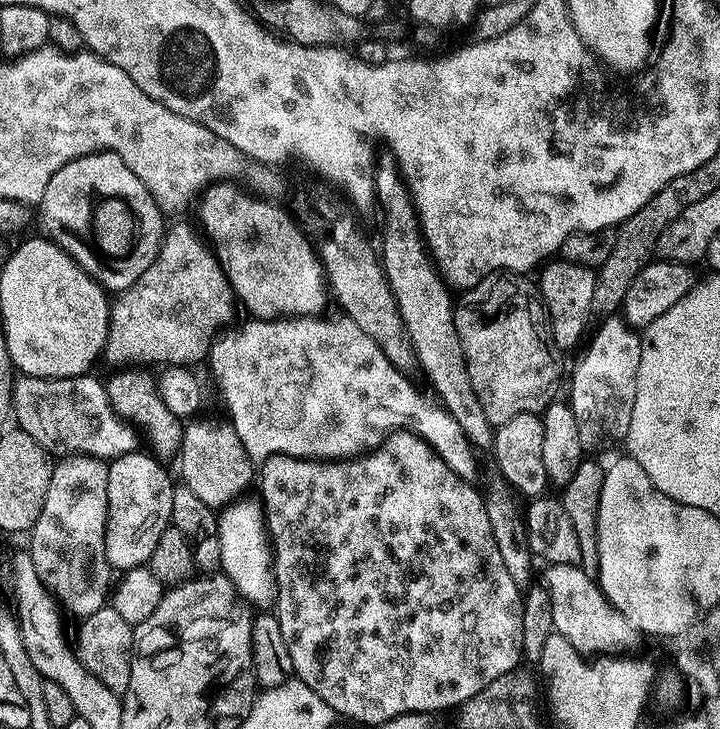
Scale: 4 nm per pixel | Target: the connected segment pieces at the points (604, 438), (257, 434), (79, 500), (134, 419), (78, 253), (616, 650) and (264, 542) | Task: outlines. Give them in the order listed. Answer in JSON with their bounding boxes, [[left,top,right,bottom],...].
[[570,314,642,454],[206,316,478,481],[26,454,114,618],[106,370,185,462],[38,152,166,294],[542,564,642,654],[216,498,276,610]]

